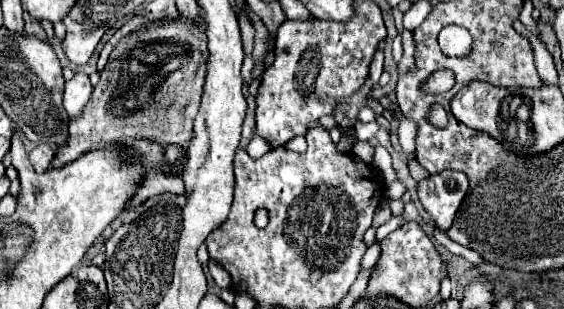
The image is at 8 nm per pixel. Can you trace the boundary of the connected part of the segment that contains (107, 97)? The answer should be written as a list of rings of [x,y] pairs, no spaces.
[[[182,16],[176,20],[156,20],[148,22],[146,26],[130,32],[124,36],[118,46],[112,50],[108,64],[100,72],[100,82],[94,88],[94,94],[90,102],[86,104],[86,110],[82,118],[70,120],[70,140],[68,146],[58,150],[54,162],[50,168],[64,166],[78,156],[86,154],[92,148],[106,146],[112,142],[118,142],[126,136],[140,136],[140,138],[154,138],[164,144],[178,144],[184,146],[192,138],[192,124],[194,116],[198,112],[200,96],[204,90],[204,78],[206,78],[206,62],[208,62],[208,38],[206,38],[206,26],[204,20],[192,22]]]

